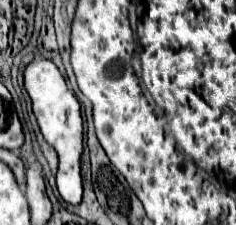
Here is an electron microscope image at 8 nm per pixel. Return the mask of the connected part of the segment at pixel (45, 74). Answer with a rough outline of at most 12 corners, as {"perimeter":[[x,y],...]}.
{"perimeter":[[33,60],[23,86],[47,144],[57,190],[81,202],[83,118],[51,60]]}

